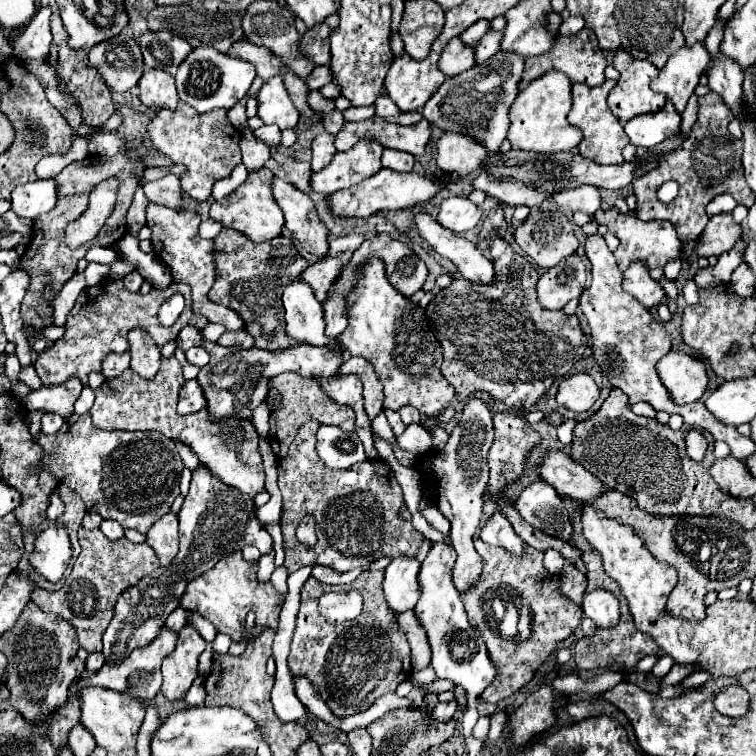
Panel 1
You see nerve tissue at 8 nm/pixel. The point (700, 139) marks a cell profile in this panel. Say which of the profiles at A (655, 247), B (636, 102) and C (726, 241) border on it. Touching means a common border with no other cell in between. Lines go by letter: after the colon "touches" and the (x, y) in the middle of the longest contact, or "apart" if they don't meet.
A: touches (666, 220)
B: apart
C: touches (703, 230)

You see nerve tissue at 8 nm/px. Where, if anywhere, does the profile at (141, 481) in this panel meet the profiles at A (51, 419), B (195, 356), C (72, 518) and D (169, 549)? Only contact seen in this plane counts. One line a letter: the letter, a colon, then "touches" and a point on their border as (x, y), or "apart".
A: touches (55, 432)
B: apart
C: touches (75, 493)
D: touches (157, 520)

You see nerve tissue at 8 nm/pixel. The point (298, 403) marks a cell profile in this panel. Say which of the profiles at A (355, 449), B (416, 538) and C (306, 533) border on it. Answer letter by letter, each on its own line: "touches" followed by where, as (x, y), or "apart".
A: touches (337, 426)
B: touches (296, 435)
C: apart

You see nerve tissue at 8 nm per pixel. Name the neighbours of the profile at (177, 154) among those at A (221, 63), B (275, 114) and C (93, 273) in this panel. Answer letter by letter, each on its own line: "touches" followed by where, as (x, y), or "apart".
A: touches (199, 112)
B: apart
C: apart

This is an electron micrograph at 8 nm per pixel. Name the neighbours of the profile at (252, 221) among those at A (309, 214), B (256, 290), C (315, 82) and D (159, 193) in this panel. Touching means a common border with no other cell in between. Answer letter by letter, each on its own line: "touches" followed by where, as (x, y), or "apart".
A: touches (278, 203)
B: touches (250, 238)
C: apart
D: apart

